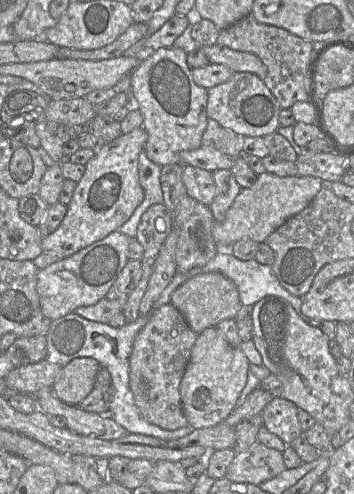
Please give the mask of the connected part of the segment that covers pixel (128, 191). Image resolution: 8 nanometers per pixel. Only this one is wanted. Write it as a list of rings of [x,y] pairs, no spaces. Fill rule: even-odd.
[[[139,127],[129,133],[122,133],[103,146],[98,146],[94,156],[85,165],[85,172],[77,183],[63,221],[53,233],[42,239],[43,252],[58,256],[59,259],[67,258],[119,230],[129,220],[144,199],[144,191],[139,183],[138,157],[140,152],[145,150],[147,138],[146,130]]]

